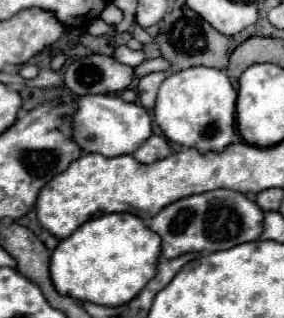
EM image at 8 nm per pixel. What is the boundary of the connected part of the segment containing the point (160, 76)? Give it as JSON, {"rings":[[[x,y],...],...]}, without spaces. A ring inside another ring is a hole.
{"rings":[[[149,72],[139,78],[139,102],[145,108],[153,108],[155,98],[157,98],[157,90],[165,78],[167,78],[165,72]]]}

